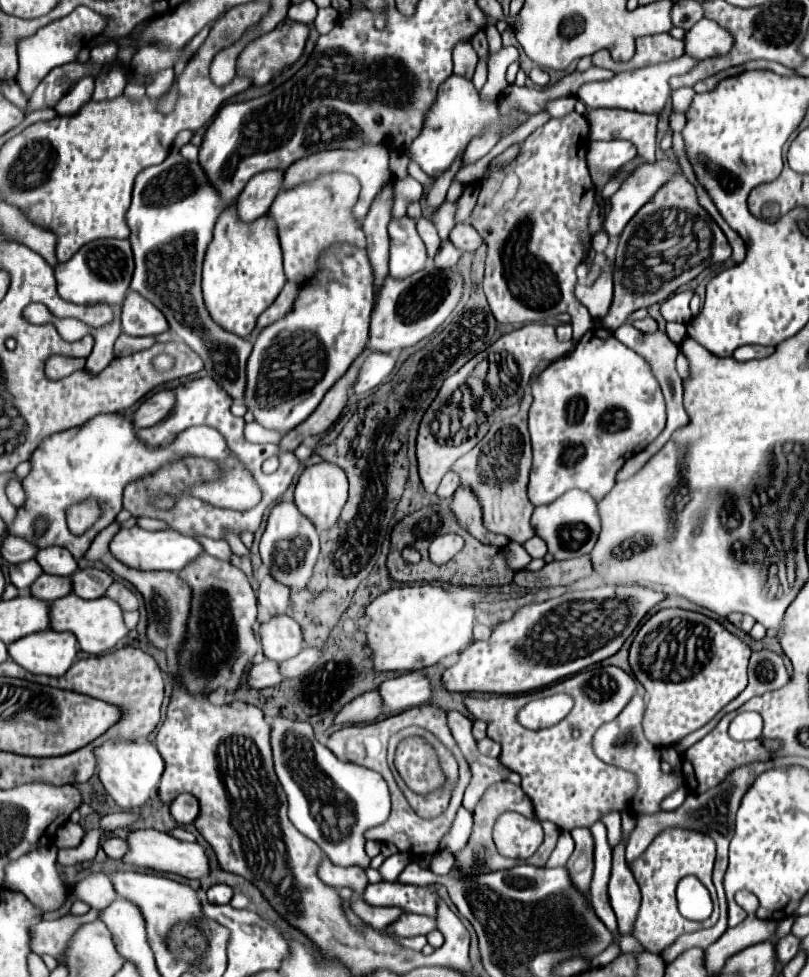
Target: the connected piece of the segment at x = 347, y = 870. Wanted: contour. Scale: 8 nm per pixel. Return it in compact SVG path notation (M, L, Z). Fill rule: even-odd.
M323 859L319 867L319 879L335 889L349 887L355 895L363 895L367 887L367 877L361 867L337 867L329 863L329 859Z

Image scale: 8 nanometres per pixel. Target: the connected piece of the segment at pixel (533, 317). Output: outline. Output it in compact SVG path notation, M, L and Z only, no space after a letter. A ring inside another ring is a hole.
M571 111L569 115L561 117L561 119L549 119L543 127L539 127L537 131L533 131L521 145L521 151L519 155L515 157L513 163L509 163L505 169L497 169L497 171L491 171L489 177L481 183L481 191L479 191L479 199L477 199L477 205L471 213L471 225L477 229L477 233L481 235L481 239L485 241L487 245L487 261L485 261L485 279L483 279L483 289L485 289L485 295L487 295L487 301L489 301L489 307L495 315L495 319L499 323L539 323L539 321L545 321L547 315L553 317L553 315L559 315L559 313L567 313L571 311L571 321L573 321L573 341L579 341L589 329L593 329L593 319L587 311L585 305L581 305L575 295L573 295L573 285L577 283L577 277L575 277L575 267L581 263L583 259L583 237L587 235L587 219L589 219L589 213L593 209L593 203L595 203L595 187L593 187L593 181L589 177L589 169L587 169L587 159L585 159L585 153L587 153L587 145L589 145L589 123L583 115L579 115L577 111Z

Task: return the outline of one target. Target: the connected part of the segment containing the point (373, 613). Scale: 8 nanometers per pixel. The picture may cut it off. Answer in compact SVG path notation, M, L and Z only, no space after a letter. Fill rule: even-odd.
M429 583L391 589L373 599L365 615L369 621L363 631L375 671L421 671L447 655L461 653L473 641L475 609L471 605L457 605L445 589Z

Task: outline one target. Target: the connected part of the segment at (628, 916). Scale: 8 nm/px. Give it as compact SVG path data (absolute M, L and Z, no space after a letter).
M625 843L613 849L613 869L607 893L609 893L609 903L617 915L621 935L629 935L639 911L641 893L625 861Z

